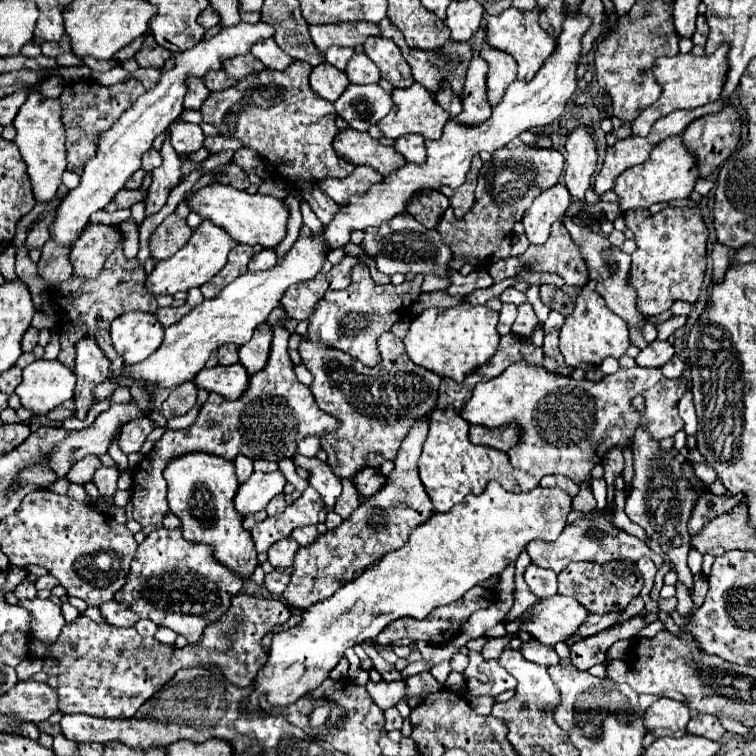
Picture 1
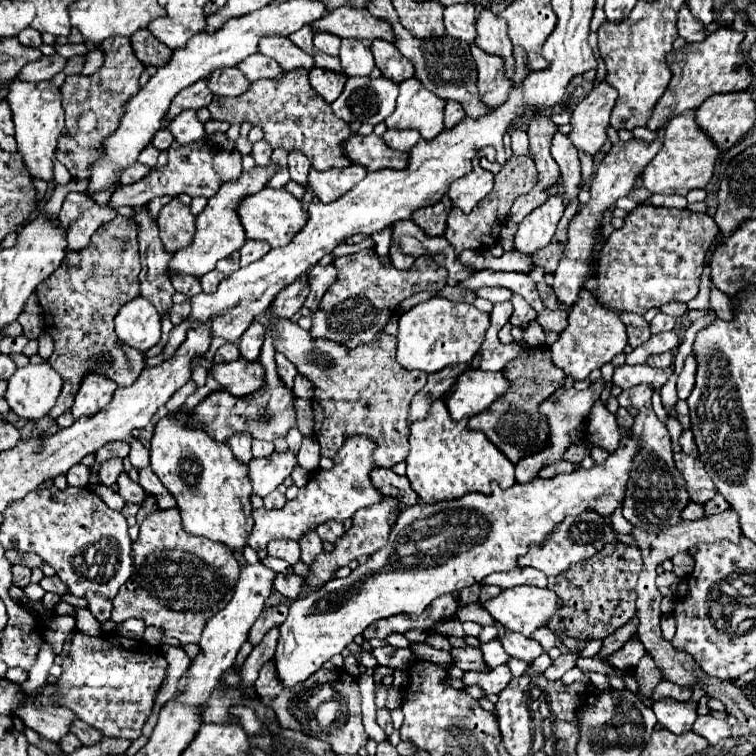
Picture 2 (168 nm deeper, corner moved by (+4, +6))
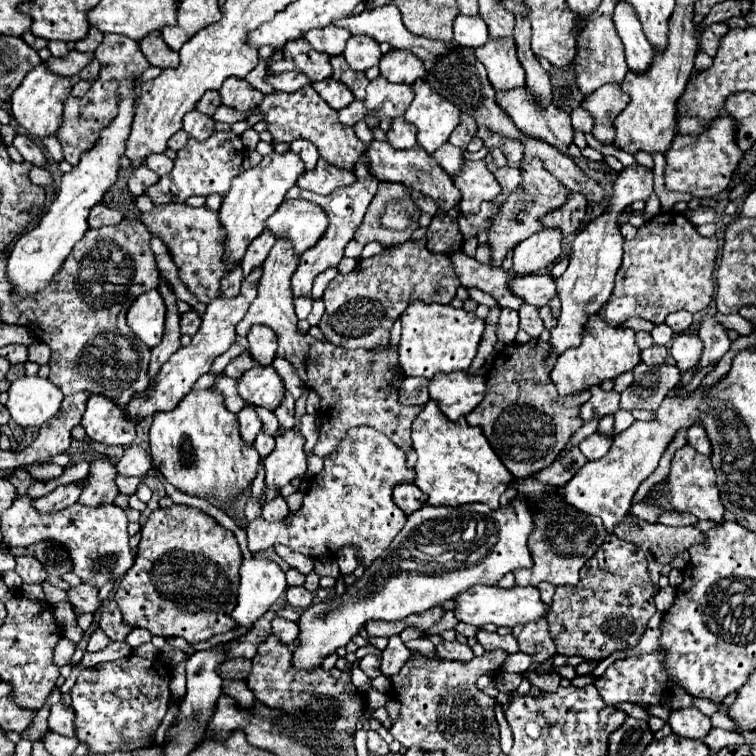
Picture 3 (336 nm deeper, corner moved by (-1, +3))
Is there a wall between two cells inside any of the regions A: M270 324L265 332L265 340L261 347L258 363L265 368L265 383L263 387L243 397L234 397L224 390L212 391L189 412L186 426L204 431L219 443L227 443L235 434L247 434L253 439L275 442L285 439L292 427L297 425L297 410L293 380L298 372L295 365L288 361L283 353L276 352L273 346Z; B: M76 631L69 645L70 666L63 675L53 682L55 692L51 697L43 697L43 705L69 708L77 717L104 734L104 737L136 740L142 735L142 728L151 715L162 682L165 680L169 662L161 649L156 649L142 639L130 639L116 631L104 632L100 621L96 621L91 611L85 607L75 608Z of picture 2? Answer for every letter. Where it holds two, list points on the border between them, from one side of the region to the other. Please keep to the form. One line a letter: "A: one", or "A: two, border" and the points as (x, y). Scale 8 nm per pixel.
A: two, border (276, 352), (274, 360), (277, 372), (291, 388)
B: two, border (76, 630), (94, 635), (104, 632)

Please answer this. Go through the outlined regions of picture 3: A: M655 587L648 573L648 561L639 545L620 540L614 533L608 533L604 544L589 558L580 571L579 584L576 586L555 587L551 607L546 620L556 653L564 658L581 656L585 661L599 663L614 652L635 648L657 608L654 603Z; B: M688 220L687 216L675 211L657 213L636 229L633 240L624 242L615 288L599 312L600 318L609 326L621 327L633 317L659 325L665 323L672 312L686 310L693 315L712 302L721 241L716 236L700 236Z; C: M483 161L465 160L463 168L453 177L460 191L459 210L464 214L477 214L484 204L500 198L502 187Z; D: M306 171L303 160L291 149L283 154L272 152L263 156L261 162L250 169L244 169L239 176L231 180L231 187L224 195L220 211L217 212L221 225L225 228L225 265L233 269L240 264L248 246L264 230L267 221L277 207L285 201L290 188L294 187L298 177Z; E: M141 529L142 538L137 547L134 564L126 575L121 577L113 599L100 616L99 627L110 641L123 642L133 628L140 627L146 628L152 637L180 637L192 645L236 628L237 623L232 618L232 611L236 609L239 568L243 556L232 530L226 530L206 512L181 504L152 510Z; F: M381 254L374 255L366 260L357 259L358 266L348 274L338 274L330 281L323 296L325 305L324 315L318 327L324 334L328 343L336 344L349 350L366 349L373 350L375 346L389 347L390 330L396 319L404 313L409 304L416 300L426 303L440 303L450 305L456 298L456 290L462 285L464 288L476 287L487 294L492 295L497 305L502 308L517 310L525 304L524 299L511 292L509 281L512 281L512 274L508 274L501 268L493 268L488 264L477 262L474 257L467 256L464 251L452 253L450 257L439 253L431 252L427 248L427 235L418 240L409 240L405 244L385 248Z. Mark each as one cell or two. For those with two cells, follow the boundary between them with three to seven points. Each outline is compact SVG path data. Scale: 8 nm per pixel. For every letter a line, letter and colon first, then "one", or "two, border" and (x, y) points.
A: one
B: one
C: one
D: one
E: two, border (113, 598), (113, 601), (121, 611), (123, 619), (133, 627)
F: two, border (450, 257), (449, 259), (455, 274), (461, 284)

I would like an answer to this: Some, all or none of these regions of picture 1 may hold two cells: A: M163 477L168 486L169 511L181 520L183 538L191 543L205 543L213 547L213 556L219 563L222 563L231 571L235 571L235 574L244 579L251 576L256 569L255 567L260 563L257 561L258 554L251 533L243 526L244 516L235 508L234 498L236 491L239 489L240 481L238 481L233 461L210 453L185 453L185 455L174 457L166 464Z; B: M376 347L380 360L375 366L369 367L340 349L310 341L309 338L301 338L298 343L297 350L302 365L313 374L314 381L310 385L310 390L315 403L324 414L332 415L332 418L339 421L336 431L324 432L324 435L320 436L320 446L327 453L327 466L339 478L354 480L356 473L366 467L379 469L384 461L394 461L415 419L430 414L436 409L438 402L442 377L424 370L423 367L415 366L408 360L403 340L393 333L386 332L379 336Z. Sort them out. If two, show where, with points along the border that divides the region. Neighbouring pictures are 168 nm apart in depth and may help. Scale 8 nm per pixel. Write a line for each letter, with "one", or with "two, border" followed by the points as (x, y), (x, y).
A: one
B: one

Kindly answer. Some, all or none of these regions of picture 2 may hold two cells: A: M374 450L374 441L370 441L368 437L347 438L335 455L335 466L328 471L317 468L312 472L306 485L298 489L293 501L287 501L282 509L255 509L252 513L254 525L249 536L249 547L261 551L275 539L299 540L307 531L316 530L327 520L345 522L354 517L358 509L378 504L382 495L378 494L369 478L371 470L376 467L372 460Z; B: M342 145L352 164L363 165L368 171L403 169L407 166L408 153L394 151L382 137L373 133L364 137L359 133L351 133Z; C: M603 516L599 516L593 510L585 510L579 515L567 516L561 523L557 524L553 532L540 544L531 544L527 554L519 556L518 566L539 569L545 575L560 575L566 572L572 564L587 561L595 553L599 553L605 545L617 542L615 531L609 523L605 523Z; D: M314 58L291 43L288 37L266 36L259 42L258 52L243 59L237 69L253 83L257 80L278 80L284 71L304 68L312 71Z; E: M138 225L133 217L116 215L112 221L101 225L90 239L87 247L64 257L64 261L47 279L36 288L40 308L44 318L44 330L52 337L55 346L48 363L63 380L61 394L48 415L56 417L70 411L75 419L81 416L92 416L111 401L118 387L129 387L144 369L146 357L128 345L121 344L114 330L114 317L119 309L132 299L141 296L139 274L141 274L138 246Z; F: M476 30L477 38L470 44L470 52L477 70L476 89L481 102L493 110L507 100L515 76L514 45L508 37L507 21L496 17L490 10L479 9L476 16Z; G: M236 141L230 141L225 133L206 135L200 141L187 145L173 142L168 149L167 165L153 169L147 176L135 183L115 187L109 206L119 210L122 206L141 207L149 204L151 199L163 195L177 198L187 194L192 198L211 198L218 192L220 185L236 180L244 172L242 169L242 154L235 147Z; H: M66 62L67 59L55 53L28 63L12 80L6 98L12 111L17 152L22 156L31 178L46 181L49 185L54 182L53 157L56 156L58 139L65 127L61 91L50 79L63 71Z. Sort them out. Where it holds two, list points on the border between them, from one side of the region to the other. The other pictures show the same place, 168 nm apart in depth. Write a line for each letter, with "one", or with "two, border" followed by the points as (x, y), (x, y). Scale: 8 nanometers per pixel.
A: one
B: one
C: one
D: two, border (258, 52), (260, 51), (270, 56), (284, 70)
E: two, border (118, 386), (108, 376), (89, 371), (80, 380), (70, 410)
F: two, border (474, 41), (486, 52), (497, 54), (502, 59), (504, 74), (511, 80)
G: one
H: two, border (13, 80), (21, 79), (31, 82), (49, 80)

